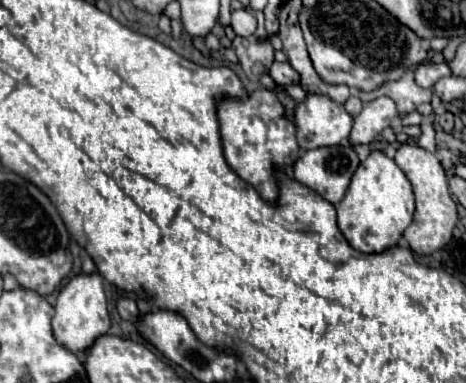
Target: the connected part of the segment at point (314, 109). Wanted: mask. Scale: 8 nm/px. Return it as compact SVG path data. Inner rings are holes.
M307 93L307 99L295 105L295 127L301 149L331 147L349 135L353 117L327 95Z

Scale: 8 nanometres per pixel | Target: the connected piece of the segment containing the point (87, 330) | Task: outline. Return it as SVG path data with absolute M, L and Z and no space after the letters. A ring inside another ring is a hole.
M99 273L73 277L59 293L55 315L53 315L53 335L61 347L75 353L81 361L89 357L91 347L111 329L111 319L107 313L107 297L103 291L103 279Z

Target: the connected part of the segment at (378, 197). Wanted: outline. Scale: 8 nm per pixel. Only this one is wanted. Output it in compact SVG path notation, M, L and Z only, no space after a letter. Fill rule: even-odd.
M381 151L371 155L355 171L351 185L337 205L337 223L349 245L361 253L381 253L399 243L415 213L413 189L399 165Z

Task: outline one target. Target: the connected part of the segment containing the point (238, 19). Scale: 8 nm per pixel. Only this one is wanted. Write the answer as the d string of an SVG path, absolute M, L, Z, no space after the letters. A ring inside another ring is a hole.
M237 9L237 11L233 11L231 27L239 37L249 37L257 29L257 21L247 9Z

